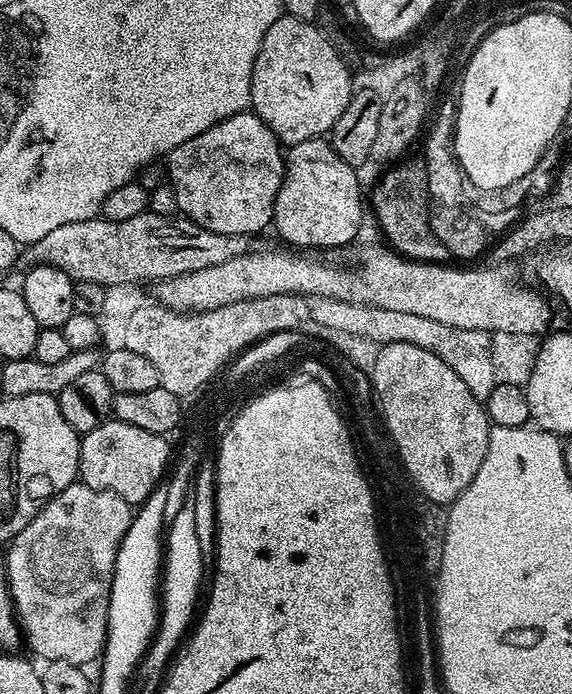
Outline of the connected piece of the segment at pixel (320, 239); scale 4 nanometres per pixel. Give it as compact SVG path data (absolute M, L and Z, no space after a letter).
M321 138L318 140L307 140L306 142L298 142L291 145L287 149L286 159L284 161L284 181L282 186L278 190L278 198L276 199L276 205L272 207L272 219L274 221L274 229L285 240L285 245L291 246L296 250L316 250L312 248L340 248L343 244L348 244L351 240L355 241L359 234L359 223L362 222L362 218L366 211L366 200L362 197L362 189L358 184L358 178L355 177L355 167L351 164L347 164L341 156L332 149L331 143L327 139Z

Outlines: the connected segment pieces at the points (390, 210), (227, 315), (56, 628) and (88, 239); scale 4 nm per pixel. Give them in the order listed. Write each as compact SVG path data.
M397 163L387 169L371 191L370 208L378 220L381 235L393 251L410 260L445 263L450 252L438 242L429 221L428 173L423 165Z
M270 294L266 298L250 298L246 302L230 302L228 306L218 306L205 312L173 312L162 304L149 302L136 308L128 316L124 324L123 347L142 354L158 369L160 387L170 390L170 394L185 397L185 389L193 389L196 385L217 368L241 345L251 347L270 335L279 331L297 331L300 319L308 316L308 303L301 296L290 294Z
M77 482L66 486L66 490L62 490L53 500L49 500L41 512L7 545L8 561L6 561L6 567L8 578L6 583L8 593L12 596L12 603L22 625L23 639L41 656L41 661L65 660L81 666L88 666L88 663L95 656L97 659L103 653L104 642L108 638L108 607L110 606L110 594L112 593L112 579L116 573L116 559L118 558L118 550L122 546L122 538L126 538L126 530L130 530L132 525L133 515L133 505L127 504L122 498L118 498L118 494L106 490L94 490L83 482Z
M146 210L134 218L105 220L97 218L86 222L66 222L58 230L38 238L22 252L25 265L45 264L62 270L74 282L112 284L148 284L169 280L194 270L219 266L253 251L253 237L238 234L214 234L187 218L160 217Z

